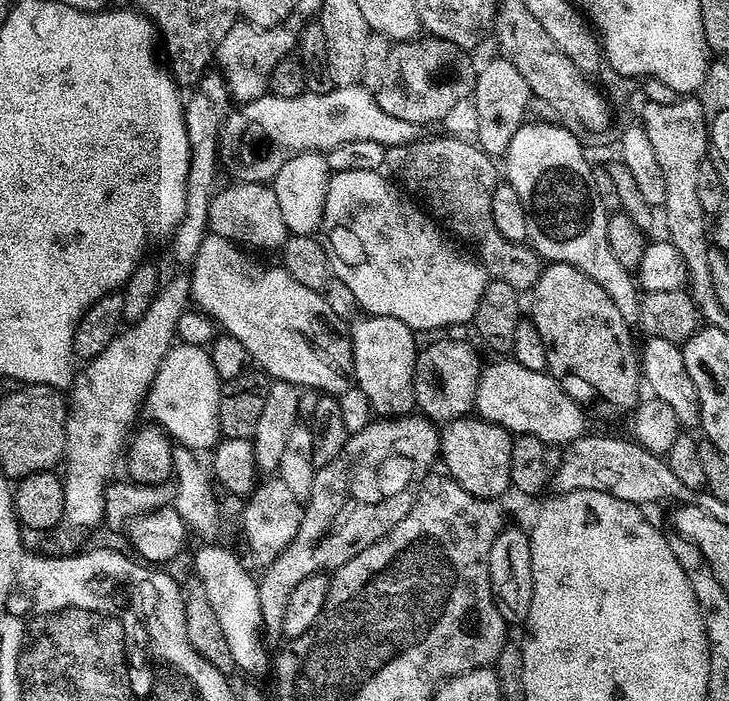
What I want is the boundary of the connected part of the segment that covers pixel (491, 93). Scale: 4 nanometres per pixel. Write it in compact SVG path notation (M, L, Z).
M503 58L488 60L479 65L476 73L476 137L475 143L487 156L500 158L507 153L510 138L518 134L521 124L525 123L528 103L533 103L534 97L527 82L512 80L508 68L512 63Z

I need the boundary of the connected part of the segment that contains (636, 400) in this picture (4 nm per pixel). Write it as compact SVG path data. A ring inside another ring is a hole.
M549 263L541 267L540 277L535 286L530 290L532 296L532 313L530 319L538 334L542 334L542 342L546 346L546 358L548 359L547 371L566 390L568 397L574 403L585 409L597 412L600 416L624 416L635 409L642 399L642 369L638 344L632 341L633 329L618 314L618 306L610 300L610 294L594 282L582 270L578 270L569 264Z

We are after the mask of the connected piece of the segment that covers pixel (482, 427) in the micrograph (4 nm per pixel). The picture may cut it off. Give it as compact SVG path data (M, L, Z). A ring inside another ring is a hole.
M479 418L449 420L440 428L440 455L447 475L470 494L484 501L500 500L504 491L512 488L512 442L513 433L502 426Z

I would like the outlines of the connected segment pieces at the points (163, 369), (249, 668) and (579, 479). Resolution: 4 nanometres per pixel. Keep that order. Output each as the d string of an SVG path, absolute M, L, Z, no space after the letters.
M176 342L160 366L156 377L149 386L146 412L153 416L155 423L168 433L179 445L192 449L197 454L215 449L221 439L218 422L218 402L222 381L214 370L211 351L198 344Z
M208 542L196 552L196 576L199 587L204 589L206 598L217 615L218 626L225 634L226 644L230 646L231 657L236 668L248 676L260 676L269 671L270 656L264 649L265 637L262 635L262 610L258 602L258 580L244 569L244 564L228 548L219 542Z
M585 434L567 445L560 462L558 484L564 492L577 492L579 488L611 492L637 506L649 506L659 500L688 502L694 496L691 490L682 486L682 482L678 482L672 464L663 455L646 450L631 438L619 440L616 436Z

